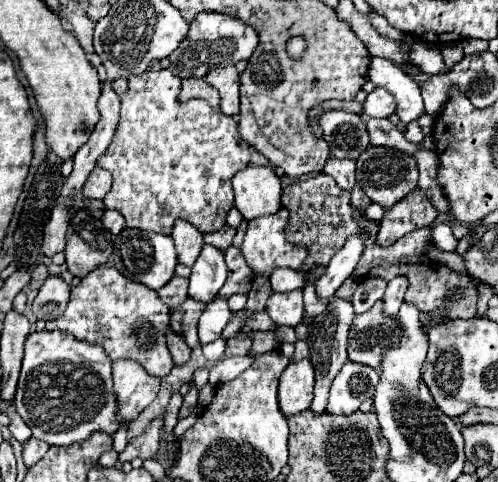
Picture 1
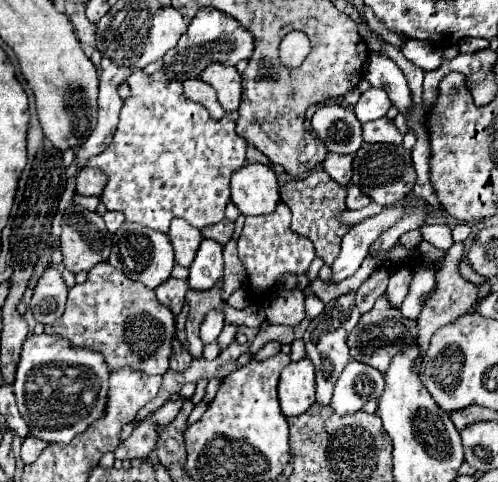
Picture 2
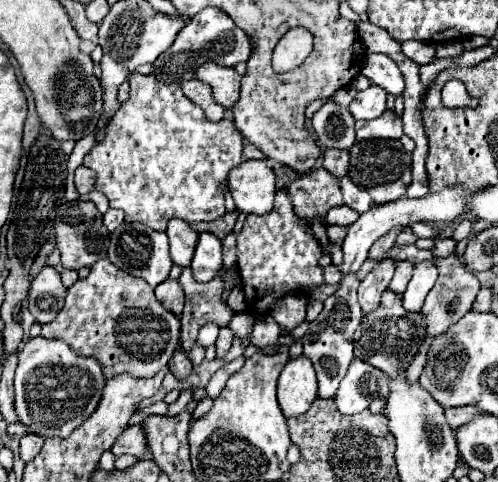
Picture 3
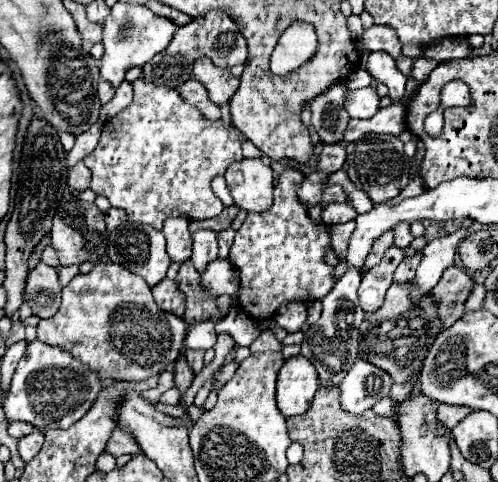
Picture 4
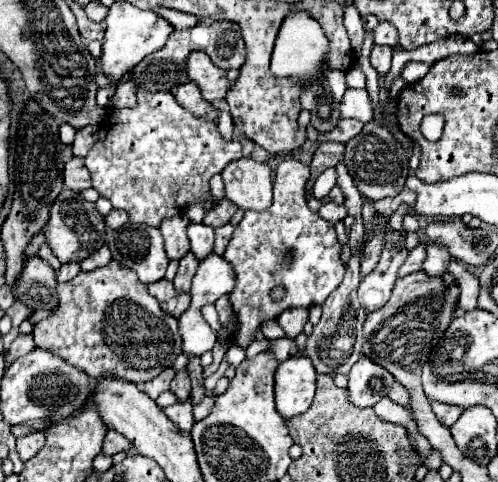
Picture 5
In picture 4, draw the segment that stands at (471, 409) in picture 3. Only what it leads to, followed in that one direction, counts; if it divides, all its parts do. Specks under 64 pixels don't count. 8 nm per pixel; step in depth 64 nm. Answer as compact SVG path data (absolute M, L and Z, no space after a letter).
M438 404L438 420L446 426L446 428L454 428L466 414L470 414L472 410L466 406L448 406L448 404Z

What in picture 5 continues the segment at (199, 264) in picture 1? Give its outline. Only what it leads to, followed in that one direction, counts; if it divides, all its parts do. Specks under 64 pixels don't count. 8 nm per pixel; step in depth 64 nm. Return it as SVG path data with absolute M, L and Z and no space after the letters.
M190 222L188 228L188 238L190 238L190 250L196 254L198 260L202 260L204 256L208 256L212 252L212 246L214 246L214 230L208 228L206 224L202 222Z

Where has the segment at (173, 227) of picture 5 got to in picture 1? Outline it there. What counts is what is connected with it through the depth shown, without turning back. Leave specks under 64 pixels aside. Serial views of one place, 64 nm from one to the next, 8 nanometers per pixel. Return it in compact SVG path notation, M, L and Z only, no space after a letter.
M176 220L174 228L172 228L172 240L176 244L178 262L184 266L192 266L204 246L202 234L186 220Z

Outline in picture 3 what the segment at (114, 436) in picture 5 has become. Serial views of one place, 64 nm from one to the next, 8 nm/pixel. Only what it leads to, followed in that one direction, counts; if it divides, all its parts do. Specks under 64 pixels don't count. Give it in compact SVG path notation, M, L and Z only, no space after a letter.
M128 426L118 438L116 444L112 446L112 454L114 456L122 456L122 454L132 454L136 458L142 458L146 452L146 440L142 438L144 432L140 426Z

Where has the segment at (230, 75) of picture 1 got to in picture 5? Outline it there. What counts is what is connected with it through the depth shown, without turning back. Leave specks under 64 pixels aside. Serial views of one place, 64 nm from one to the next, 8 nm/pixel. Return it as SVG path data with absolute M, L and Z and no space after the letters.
M190 52L188 78L196 82L198 88L202 88L202 96L210 102L216 98L224 98L226 90L232 86L232 82L226 78L226 72L216 68L204 52Z

